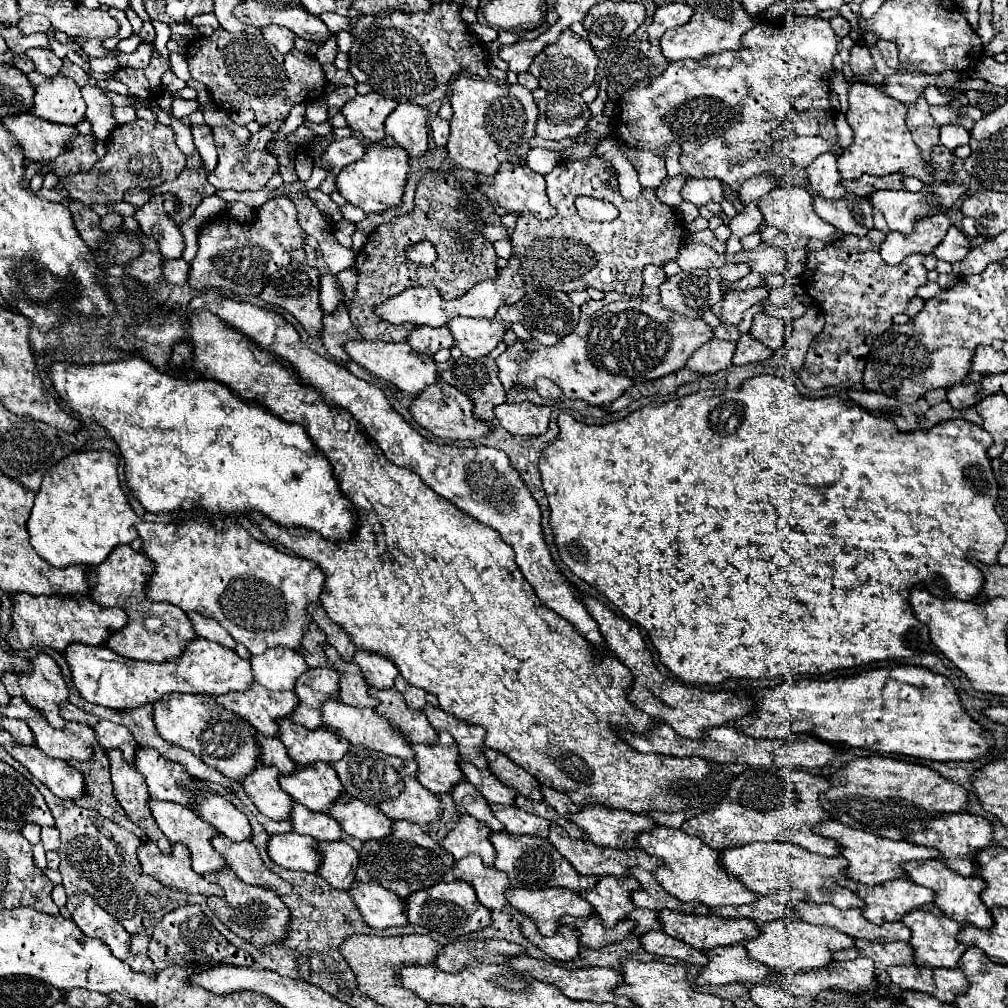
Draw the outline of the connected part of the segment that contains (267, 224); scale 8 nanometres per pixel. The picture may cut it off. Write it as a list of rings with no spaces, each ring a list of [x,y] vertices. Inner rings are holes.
[[[288,197],[266,201],[250,223],[238,223],[232,217],[210,221],[198,235],[198,255],[190,263],[188,283],[196,289],[214,289],[236,301],[258,297],[270,275],[290,263],[292,251],[304,247],[304,231],[296,221],[296,207]]]

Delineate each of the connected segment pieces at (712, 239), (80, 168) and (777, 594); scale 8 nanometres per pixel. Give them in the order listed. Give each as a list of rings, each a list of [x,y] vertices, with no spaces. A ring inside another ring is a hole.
[[[709,228],[692,234],[692,238],[696,242],[701,242],[706,245],[710,245],[714,250],[718,252],[725,251],[726,244],[724,243],[722,246],[722,243],[715,237],[714,232]]]
[[[76,135],[70,149],[56,157],[52,163],[52,173],[57,177],[89,171],[96,163],[94,155],[94,135]]]
[[[758,375],[746,381],[738,391],[702,389],[682,399],[642,407],[606,425],[586,425],[568,413],[560,413],[558,427],[560,435],[544,449],[538,469],[550,505],[550,527],[560,559],[574,575],[606,595],[626,619],[646,629],[660,653],[660,661],[686,683],[716,685],[730,677],[819,676],[872,661],[920,655],[928,649],[930,637],[928,629],[914,617],[912,607],[906,607],[906,593],[916,585],[924,585],[926,591],[940,599],[976,599],[984,577],[980,569],[968,561],[970,553],[990,553],[996,557],[1006,541],[1004,523],[994,511],[998,485],[986,455],[986,449],[994,443],[992,435],[964,419],[942,421],[932,429],[900,433],[890,419],[870,415],[850,399],[838,395],[818,399],[802,397],[786,379]]]

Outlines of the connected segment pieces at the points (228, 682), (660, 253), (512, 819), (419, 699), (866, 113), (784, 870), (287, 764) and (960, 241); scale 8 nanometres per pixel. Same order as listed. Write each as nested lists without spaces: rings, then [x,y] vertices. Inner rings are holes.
[[[194,637],[192,643],[184,647],[182,655],[170,663],[124,659],[106,647],[90,647],[82,643],[68,645],[62,655],[66,657],[72,683],[80,691],[80,695],[90,703],[110,709],[134,709],[144,703],[154,703],[162,695],[172,691],[222,695],[230,691],[246,691],[254,683],[254,675],[246,659],[240,659],[232,649],[204,637]]]
[[[600,157],[590,159],[562,159],[546,179],[546,195],[550,205],[556,209],[556,215],[538,221],[532,215],[520,215],[516,227],[510,235],[514,253],[508,259],[508,265],[498,271],[496,279],[476,283],[466,295],[452,301],[444,301],[440,293],[432,287],[412,287],[400,295],[384,301],[376,307],[376,315],[384,321],[400,325],[428,325],[442,327],[452,317],[488,317],[496,315],[496,309],[502,305],[512,305],[520,301],[526,293],[538,289],[552,291],[584,291],[594,287],[598,291],[618,291],[638,297],[642,291],[642,271],[646,265],[664,265],[676,261],[678,249],[684,243],[686,227],[680,221],[676,209],[662,205],[654,189],[642,189],[638,199],[626,199],[618,189],[610,189],[606,181],[616,175],[616,169],[610,161]],[[578,195],[588,195],[594,199],[614,199],[620,215],[612,223],[584,221],[576,207],[574,199]]]
[[[490,805],[494,811],[494,817],[504,823],[504,829],[508,833],[516,835],[538,835],[538,837],[548,837],[548,821],[540,819],[532,813],[526,813],[518,807],[504,807],[504,805]]]
[[[396,677],[394,687],[402,693],[402,697],[404,697],[406,705],[408,705],[410,709],[424,709],[424,705],[426,705],[426,703],[438,705],[438,701],[436,701],[436,697],[434,697],[432,693],[428,693],[428,691],[424,691],[424,689],[416,689],[416,687],[408,685],[402,677]]]
[[[852,83],[850,93],[848,93],[848,111],[846,111],[846,121],[852,127],[854,141],[846,151],[842,153],[838,161],[838,171],[842,179],[856,181],[860,175],[912,175],[924,184],[938,185],[941,183],[924,173],[922,169],[922,159],[920,159],[920,149],[912,141],[912,135],[906,127],[906,105],[888,97],[882,89],[864,85],[864,83]]]
[[[750,843],[742,847],[732,847],[720,851],[722,867],[732,877],[740,879],[744,887],[758,895],[770,895],[778,889],[798,889],[806,895],[808,901],[816,903],[832,903],[838,909],[850,909],[850,907],[864,907],[864,901],[856,897],[856,893],[848,891],[842,881],[846,861],[840,855],[824,857],[818,853],[812,853],[804,847],[792,845],[792,843]]]
[[[258,733],[256,743],[260,747],[260,761],[262,763],[278,767],[282,775],[288,775],[296,769],[296,763],[288,757],[286,747],[278,737],[264,737],[262,733]]]
[[[952,225],[952,227],[948,229],[944,241],[936,247],[934,255],[936,255],[940,261],[956,263],[956,261],[964,259],[968,251],[970,251],[970,239],[968,239],[960,229],[956,229],[956,227]]]

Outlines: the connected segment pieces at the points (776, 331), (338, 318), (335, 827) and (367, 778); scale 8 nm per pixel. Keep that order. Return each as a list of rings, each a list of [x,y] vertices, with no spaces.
[[[758,313],[754,317],[752,329],[750,329],[750,335],[770,349],[782,347],[784,333],[786,333],[786,323],[782,319],[770,317],[768,313]]]
[[[340,307],[336,313],[324,317],[324,331],[322,331],[322,341],[326,351],[338,359],[338,361],[350,361],[350,357],[344,351],[344,343],[348,341],[358,341],[362,339],[356,327],[352,325],[346,307]]]
[[[294,803],[292,813],[290,813],[290,823],[292,823],[294,833],[310,835],[318,841],[340,841],[342,839],[342,829],[332,815],[310,811],[300,803]]]
[[[352,745],[352,749],[340,761],[332,761],[330,765],[338,773],[350,797],[378,807],[392,821],[404,819],[404,821],[412,821],[418,825],[426,825],[438,819],[442,813],[440,799],[416,781],[418,765],[412,759],[388,757],[388,755],[364,749],[360,745]]]

